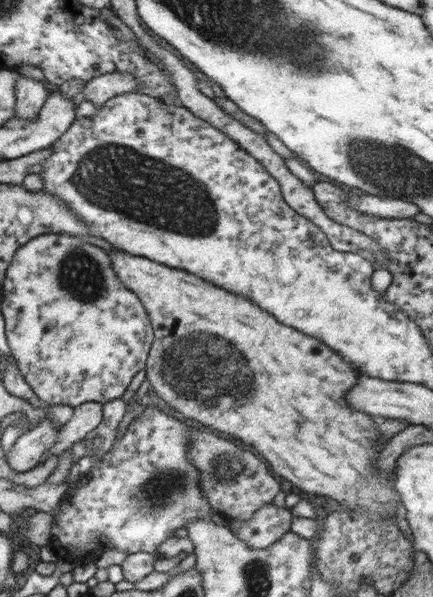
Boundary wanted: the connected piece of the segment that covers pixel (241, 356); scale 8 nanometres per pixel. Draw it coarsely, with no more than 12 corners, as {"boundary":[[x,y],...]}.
{"boundary":[[117,249],[145,371],[312,499],[395,524],[359,377],[319,339]]}

